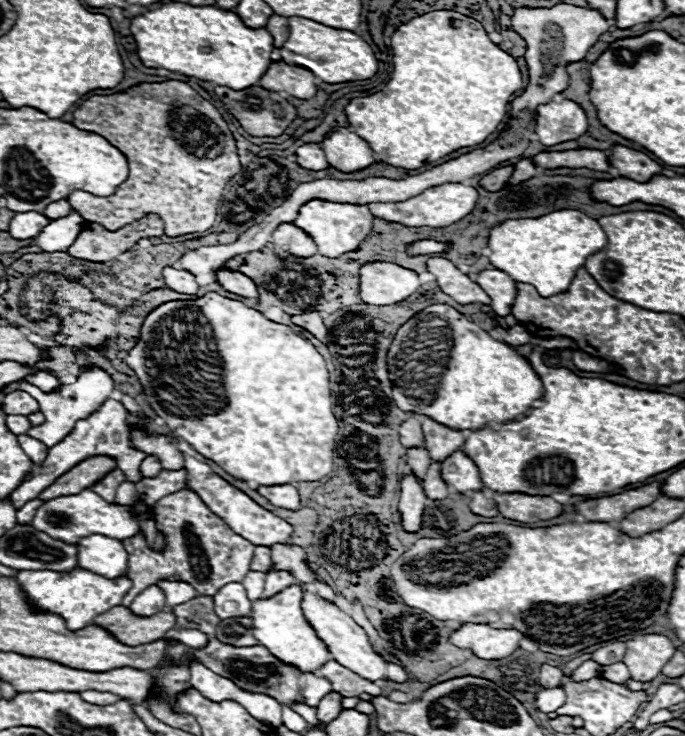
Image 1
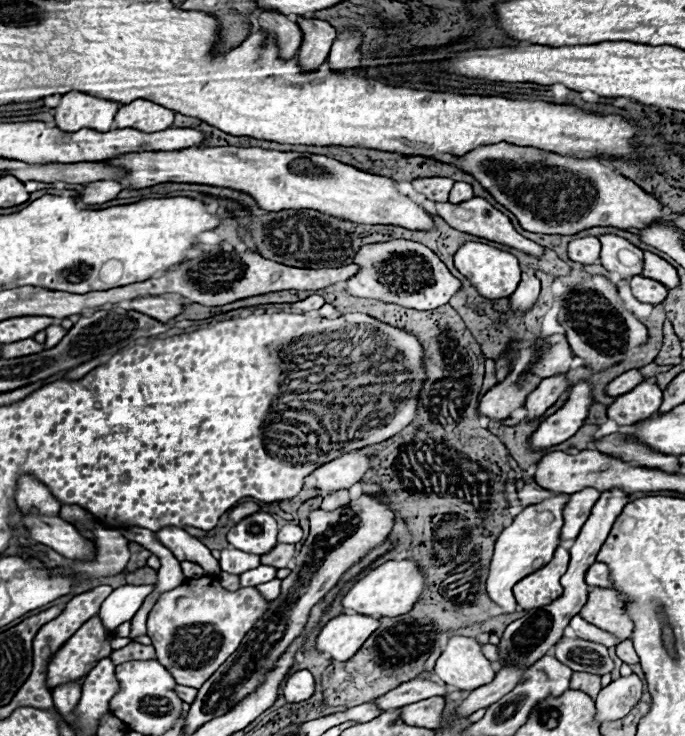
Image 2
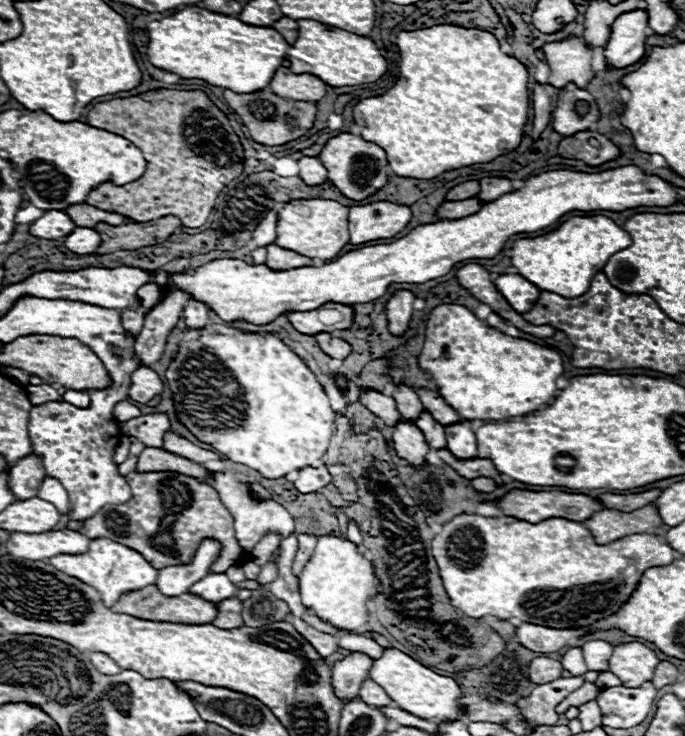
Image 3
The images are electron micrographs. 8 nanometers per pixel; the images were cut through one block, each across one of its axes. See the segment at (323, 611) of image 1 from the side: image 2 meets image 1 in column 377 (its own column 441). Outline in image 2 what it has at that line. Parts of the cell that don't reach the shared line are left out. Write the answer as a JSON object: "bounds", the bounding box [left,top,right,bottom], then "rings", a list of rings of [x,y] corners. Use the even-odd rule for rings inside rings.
{"bounds":[434,636,496,692],"rings":[[[452,636],[434,664],[434,674],[446,684],[470,692],[488,684],[496,672],[474,638]]]}

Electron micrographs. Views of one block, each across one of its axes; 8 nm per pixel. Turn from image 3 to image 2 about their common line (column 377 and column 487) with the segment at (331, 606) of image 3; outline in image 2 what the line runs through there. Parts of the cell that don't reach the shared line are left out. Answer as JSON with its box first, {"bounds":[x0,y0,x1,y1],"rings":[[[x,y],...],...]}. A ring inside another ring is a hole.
{"bounds":[486,496,568,614],"rings":[[[556,496],[556,498],[542,500],[540,504],[526,506],[526,508],[524,508],[516,518],[514,518],[514,522],[512,522],[510,526],[506,526],[506,528],[502,530],[502,534],[498,536],[496,546],[494,546],[494,556],[492,556],[492,562],[490,562],[488,580],[486,580],[486,592],[488,592],[490,600],[492,600],[492,602],[496,602],[496,604],[502,608],[502,614],[512,614],[512,612],[516,610],[516,600],[514,600],[514,594],[512,594],[512,586],[514,586],[520,578],[524,578],[524,576],[528,576],[528,574],[532,574],[532,572],[540,570],[544,564],[548,564],[548,560],[552,560],[552,552],[554,552],[554,550],[556,550],[556,546],[560,544],[560,524],[564,522],[564,520],[562,520],[564,502],[568,502],[568,498]],[[542,510],[550,510],[550,512],[554,514],[552,524],[548,524],[548,526],[540,526],[540,524],[536,522],[536,514],[538,514],[538,512],[542,512]]]}

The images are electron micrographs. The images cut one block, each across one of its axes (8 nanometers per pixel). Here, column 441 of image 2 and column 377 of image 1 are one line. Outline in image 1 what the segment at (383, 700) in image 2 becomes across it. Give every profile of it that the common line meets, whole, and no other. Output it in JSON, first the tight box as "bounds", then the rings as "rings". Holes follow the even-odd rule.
{"bounds":[316,660,382,698],"rings":[[[336,660],[326,662],[320,670],[316,670],[316,674],[330,680],[332,690],[346,696],[346,698],[360,696],[360,694],[370,694],[370,696],[380,696],[382,694],[382,688],[378,684],[350,672],[348,668],[344,668]]]}

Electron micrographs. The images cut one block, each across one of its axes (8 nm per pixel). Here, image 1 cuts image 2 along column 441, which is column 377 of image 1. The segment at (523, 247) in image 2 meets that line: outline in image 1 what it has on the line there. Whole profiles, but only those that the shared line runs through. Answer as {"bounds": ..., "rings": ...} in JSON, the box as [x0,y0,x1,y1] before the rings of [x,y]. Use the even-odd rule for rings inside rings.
{"bounds":[370,182,478,226],"rings":[[[448,182],[442,186],[428,188],[420,196],[414,196],[404,202],[374,202],[370,204],[370,210],[376,218],[384,218],[388,222],[400,222],[406,226],[450,226],[462,220],[470,210],[474,210],[476,202],[478,202],[478,190],[474,186]]]}

